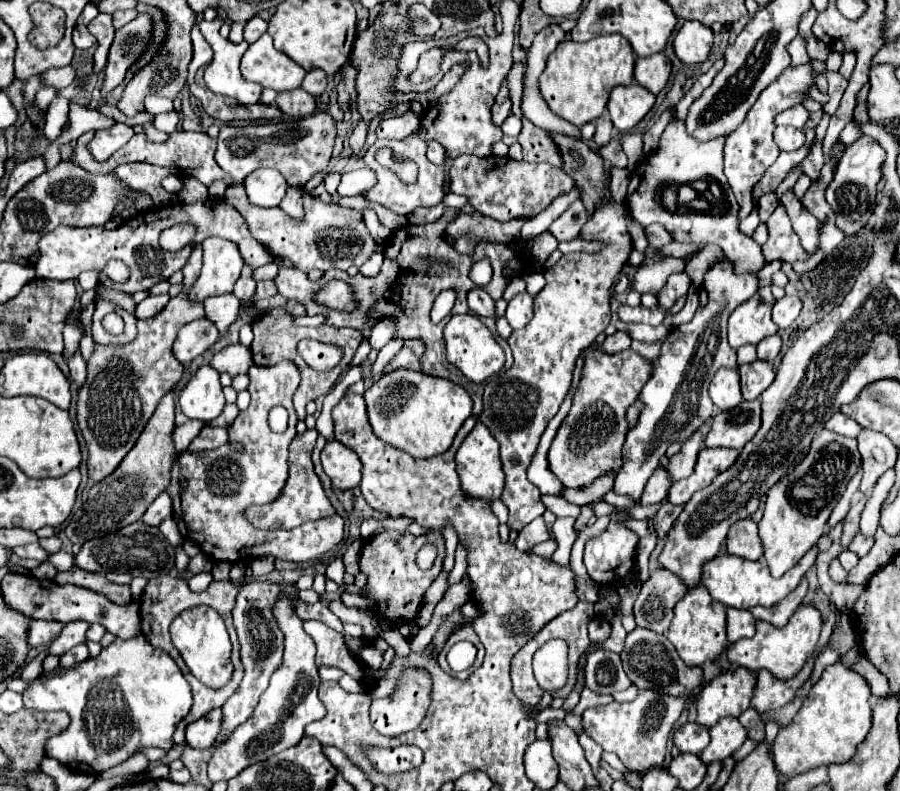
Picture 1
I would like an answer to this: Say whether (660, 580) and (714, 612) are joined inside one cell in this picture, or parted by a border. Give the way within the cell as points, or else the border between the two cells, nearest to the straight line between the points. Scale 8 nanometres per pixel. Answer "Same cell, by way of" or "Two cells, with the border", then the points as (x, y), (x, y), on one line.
Two cells, with the border (665, 635), (668, 632), (674, 615), (673, 609), (685, 596), (688, 589)

